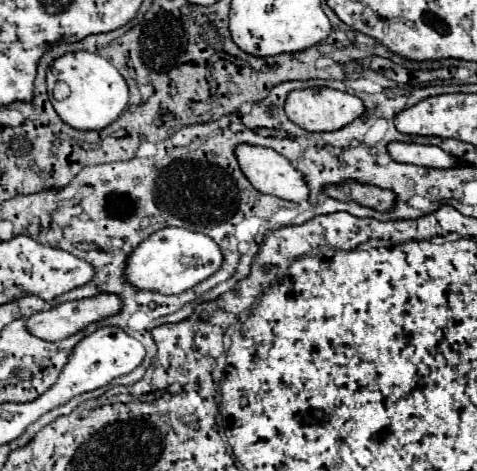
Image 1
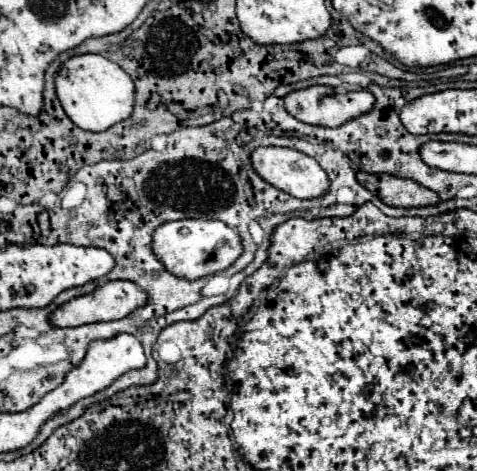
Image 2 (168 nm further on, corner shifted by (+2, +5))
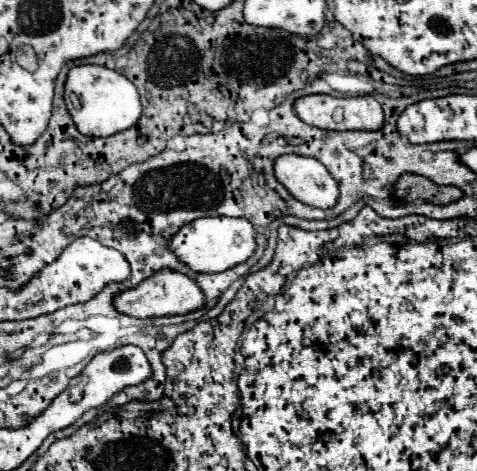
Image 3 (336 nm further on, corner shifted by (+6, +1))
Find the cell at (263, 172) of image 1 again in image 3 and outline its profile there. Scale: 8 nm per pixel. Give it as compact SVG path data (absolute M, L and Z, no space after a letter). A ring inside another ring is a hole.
M280 155L274 161L274 175L304 205L328 209L340 195L336 179L312 157Z

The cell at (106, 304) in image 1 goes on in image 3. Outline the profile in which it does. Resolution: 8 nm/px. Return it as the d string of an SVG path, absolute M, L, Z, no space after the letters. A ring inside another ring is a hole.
M158 271L156 275L144 279L134 289L122 291L114 297L114 309L122 315L132 315L140 319L148 317L162 317L162 315L184 315L194 309L200 309L204 305L204 297L196 283L188 275L176 273L176 271Z

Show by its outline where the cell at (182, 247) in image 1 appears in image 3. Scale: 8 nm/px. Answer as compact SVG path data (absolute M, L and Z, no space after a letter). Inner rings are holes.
M204 217L192 223L186 223L172 239L170 251L194 273L222 273L232 269L234 265L246 261L254 249L256 229L246 219L230 219L230 217Z

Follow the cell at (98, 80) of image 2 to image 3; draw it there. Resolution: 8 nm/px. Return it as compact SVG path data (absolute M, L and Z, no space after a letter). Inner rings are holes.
M78 65L68 71L64 85L64 103L78 131L90 137L110 137L120 133L140 119L140 95L136 87L118 71L102 65Z

